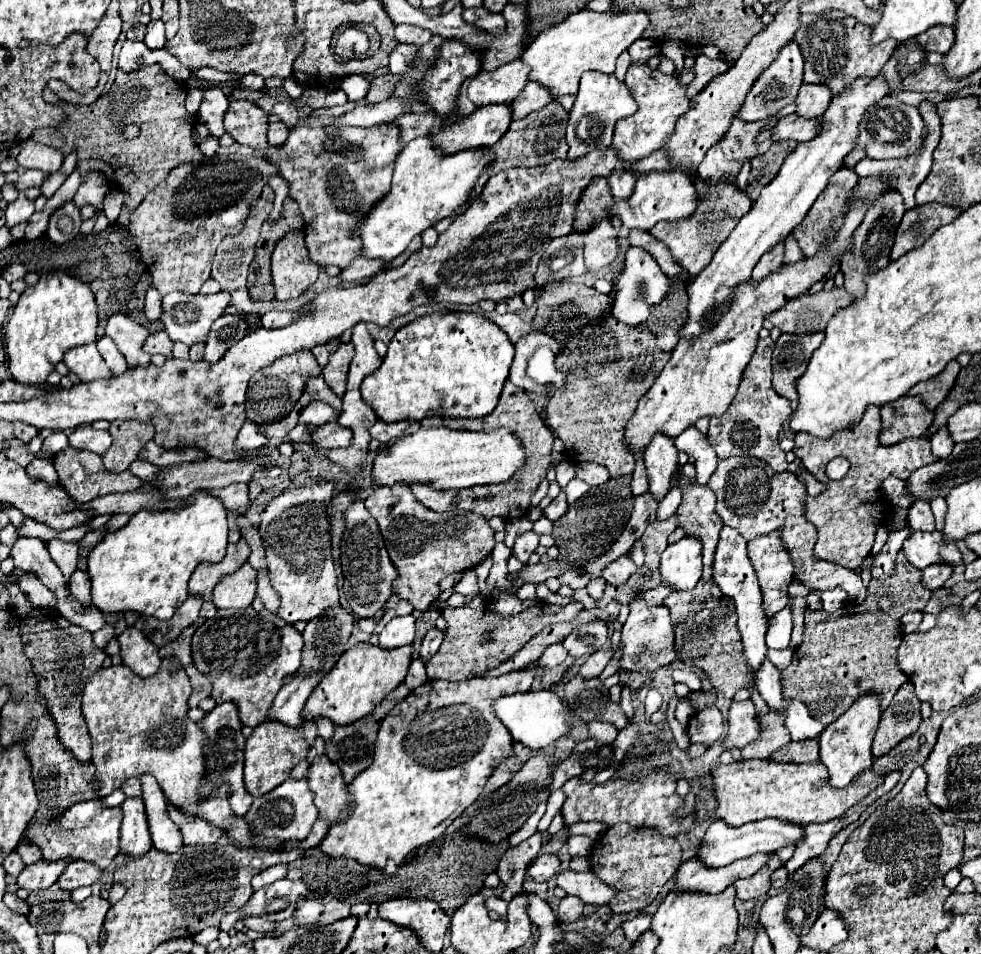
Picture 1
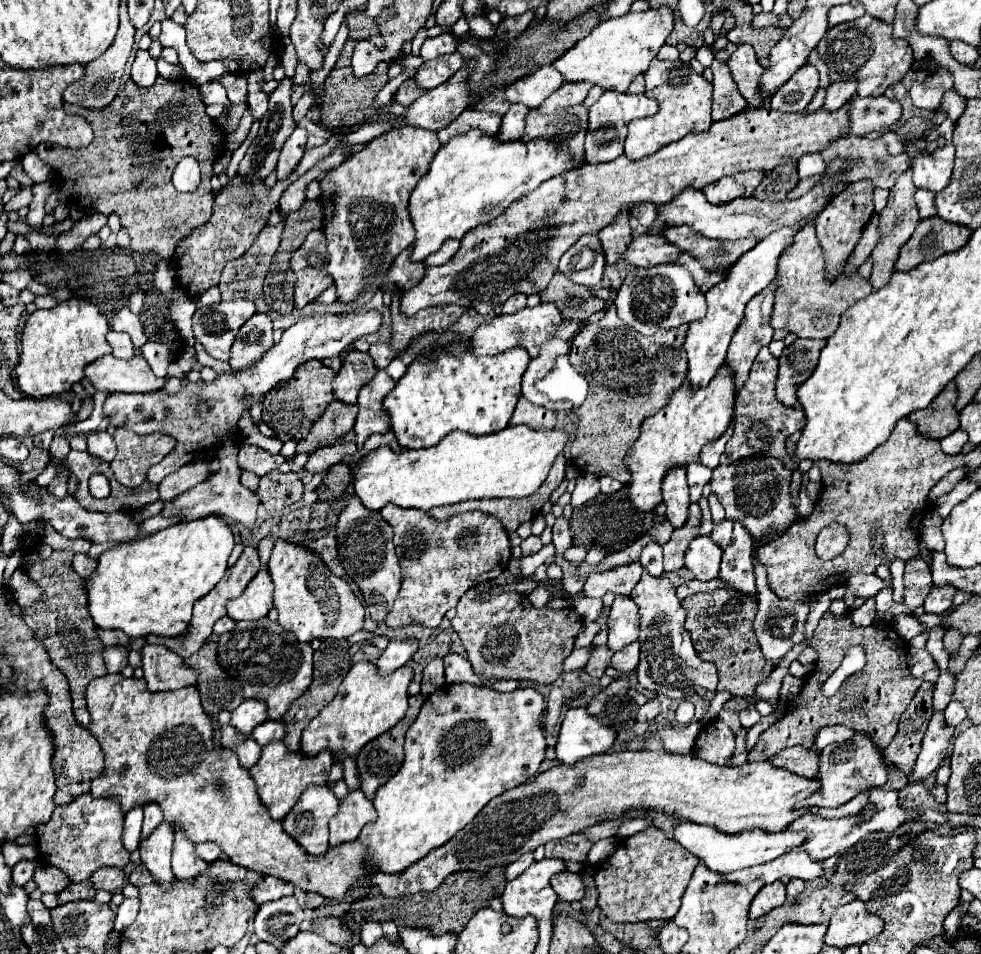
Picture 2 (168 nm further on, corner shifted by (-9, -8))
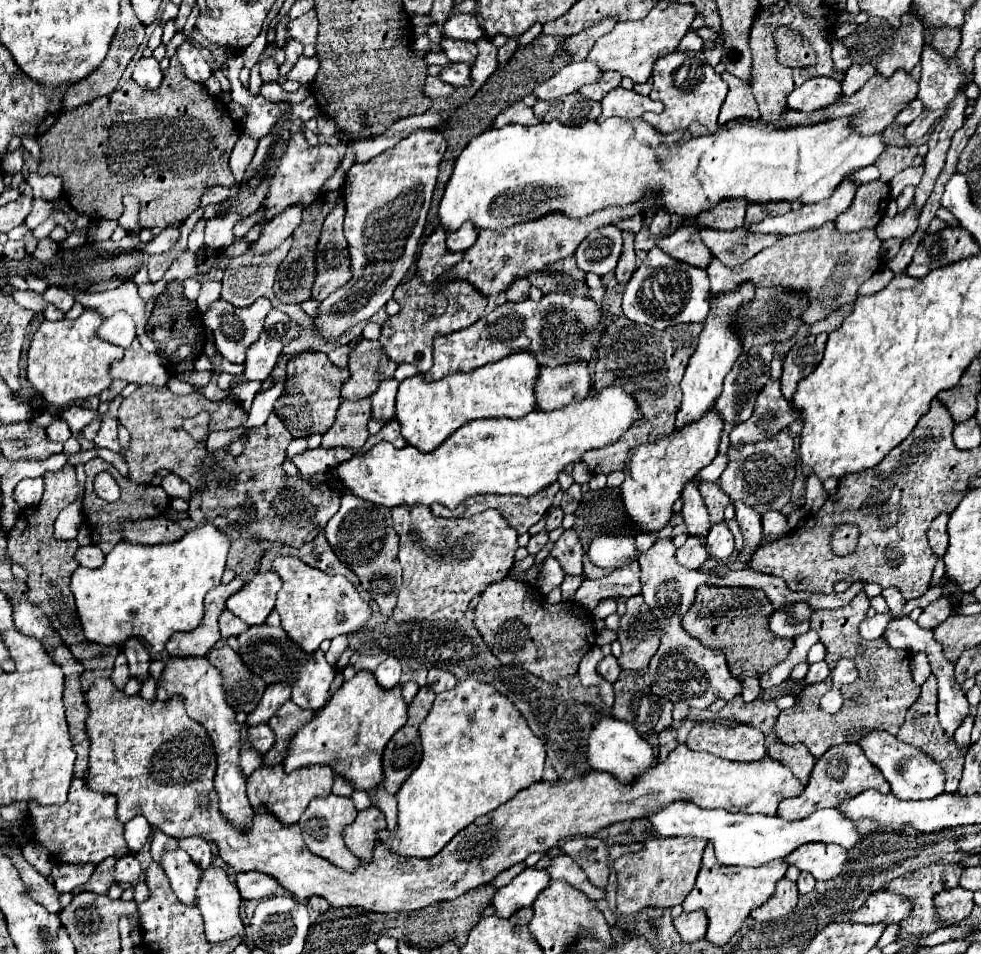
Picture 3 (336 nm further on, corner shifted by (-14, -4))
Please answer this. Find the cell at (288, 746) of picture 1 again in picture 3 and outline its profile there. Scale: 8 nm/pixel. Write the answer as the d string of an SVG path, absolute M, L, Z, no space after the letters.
M263 764L247 778L247 796L253 808L257 808L259 804L265 804L267 810L273 812L283 824L295 824L315 796L331 794L333 778L335 774L329 766L307 766L287 774L281 764L275 764L275 766Z

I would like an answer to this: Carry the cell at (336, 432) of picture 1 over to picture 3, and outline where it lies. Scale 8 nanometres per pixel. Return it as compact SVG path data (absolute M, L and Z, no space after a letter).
M315 448L293 456L291 462L299 468L303 476L313 476L317 472L327 472L331 468L337 468L341 462L349 460L351 456L353 456L351 448L329 448L329 450Z

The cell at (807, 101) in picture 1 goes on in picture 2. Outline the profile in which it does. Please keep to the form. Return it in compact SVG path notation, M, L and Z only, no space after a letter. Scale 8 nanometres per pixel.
M856 80L830 84L824 108L826 110L838 110L842 104L846 104L846 100L850 100L850 96L854 96L854 92L856 92Z

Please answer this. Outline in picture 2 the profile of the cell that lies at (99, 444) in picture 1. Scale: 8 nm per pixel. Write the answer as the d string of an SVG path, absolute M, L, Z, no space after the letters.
M96 430L88 436L88 452L104 462L112 462L116 456L116 444L106 430Z

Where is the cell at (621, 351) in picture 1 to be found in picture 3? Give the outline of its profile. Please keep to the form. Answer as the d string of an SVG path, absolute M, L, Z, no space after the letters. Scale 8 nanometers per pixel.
M625 316L603 322L595 372L593 372L593 388L603 390L607 386L621 386L635 400L641 418L635 420L631 428L627 428L615 444L587 450L581 456L581 460L589 466L593 474L611 474L615 470L623 470L631 448L657 440L659 436L671 434L681 404L679 384L687 368L687 360L695 352L701 328L703 324L679 324L667 330L655 330L647 324L637 324L633 320L627 320Z

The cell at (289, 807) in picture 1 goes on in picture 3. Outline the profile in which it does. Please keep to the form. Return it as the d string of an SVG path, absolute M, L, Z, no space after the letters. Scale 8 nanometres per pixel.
M329 794L329 796L321 796L321 798L313 798L307 806L307 810L303 812L301 820L299 820L299 828L301 828L301 834L303 834L303 840L307 844L307 848L333 862L335 866L351 872L359 866L359 858L353 856L347 846L343 844L343 828L347 824L351 824L351 820L355 820L355 806L351 802L351 798L345 798L345 796L337 796L337 794Z

